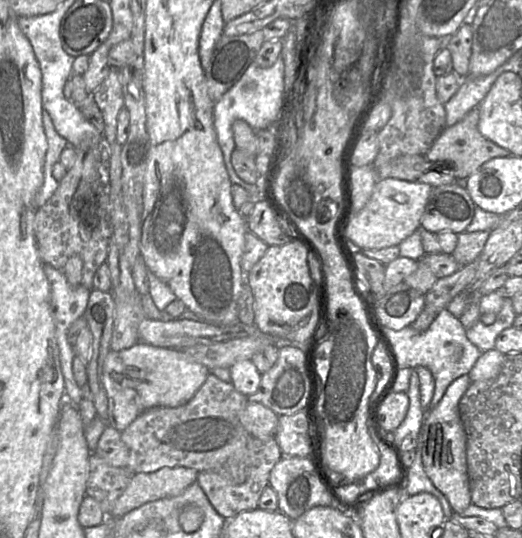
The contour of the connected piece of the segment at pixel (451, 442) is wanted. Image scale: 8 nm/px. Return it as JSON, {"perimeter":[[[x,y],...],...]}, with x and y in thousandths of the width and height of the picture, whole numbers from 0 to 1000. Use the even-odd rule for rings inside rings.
{"perimeter":[[[897,695],[881,699],[860,716],[831,760],[810,760],[810,786],[803,803],[812,875],[875,955],[883,955],[904,935],[895,870],[895,810],[879,768],[881,742],[900,712]]]}

